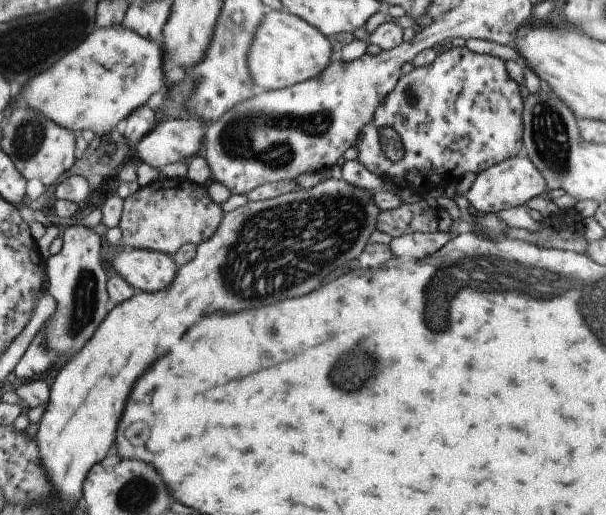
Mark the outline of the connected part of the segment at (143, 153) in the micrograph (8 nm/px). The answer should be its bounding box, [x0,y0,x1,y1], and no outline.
[135,116,207,171]

